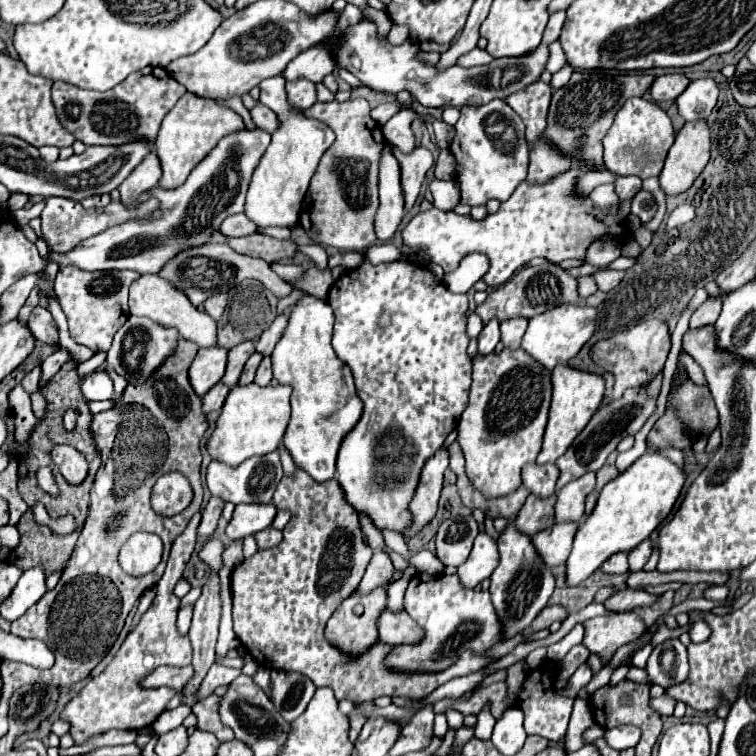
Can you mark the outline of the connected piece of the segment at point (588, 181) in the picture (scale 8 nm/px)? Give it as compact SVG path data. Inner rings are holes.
M608 170L602 172L582 172L576 180L576 194L588 196L598 184L606 184L606 182L614 182L614 174Z

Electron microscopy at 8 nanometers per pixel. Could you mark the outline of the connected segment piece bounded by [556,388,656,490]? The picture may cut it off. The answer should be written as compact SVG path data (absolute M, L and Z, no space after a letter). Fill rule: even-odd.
M646 388L628 390L624 398L614 400L606 406L600 406L598 412L592 416L592 420L588 422L588 426L576 436L572 446L566 450L566 454L556 460L556 466L560 470L556 490L566 486L568 482L580 478L588 470L596 472L598 468L602 468L602 464L606 462L606 456L616 450L616 444L620 442L620 438L624 434L636 434L642 428L642 424L646 422L646 418L654 412L654 408L656 408L656 400L646 398Z

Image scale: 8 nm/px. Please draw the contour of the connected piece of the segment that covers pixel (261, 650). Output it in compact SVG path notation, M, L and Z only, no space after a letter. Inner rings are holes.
M296 468L292 476L284 476L274 492L272 498L274 506L278 510L289 510L292 514L290 522L284 528L284 540L270 550L258 550L254 556L244 559L232 571L231 587L234 608L234 632L240 638L246 652L264 668L268 670L294 670L304 676L308 676L316 686L328 686L334 690L338 700L350 700L354 704L364 700L374 700L378 696L410 696L410 698L426 698L434 688L440 684L466 676L472 672L478 672L488 664L486 654L472 654L464 652L454 666L450 666L444 672L438 674L400 674L388 670L382 660L390 652L388 644L378 642L374 648L370 648L364 656L358 660L350 660L344 654L340 654L336 648L332 648L324 638L324 626L332 612L340 606L340 602L350 594L350 590L356 590L360 584L366 566L372 558L372 548L366 542L362 530L358 512L346 504L346 494L342 492L342 486L338 480L328 482L314 482L304 470Z

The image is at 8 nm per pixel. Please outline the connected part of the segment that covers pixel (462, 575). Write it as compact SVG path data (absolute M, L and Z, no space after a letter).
M480 532L474 540L474 548L468 560L456 568L456 574L464 588L474 588L494 572L496 564L498 564L496 542L486 532Z

